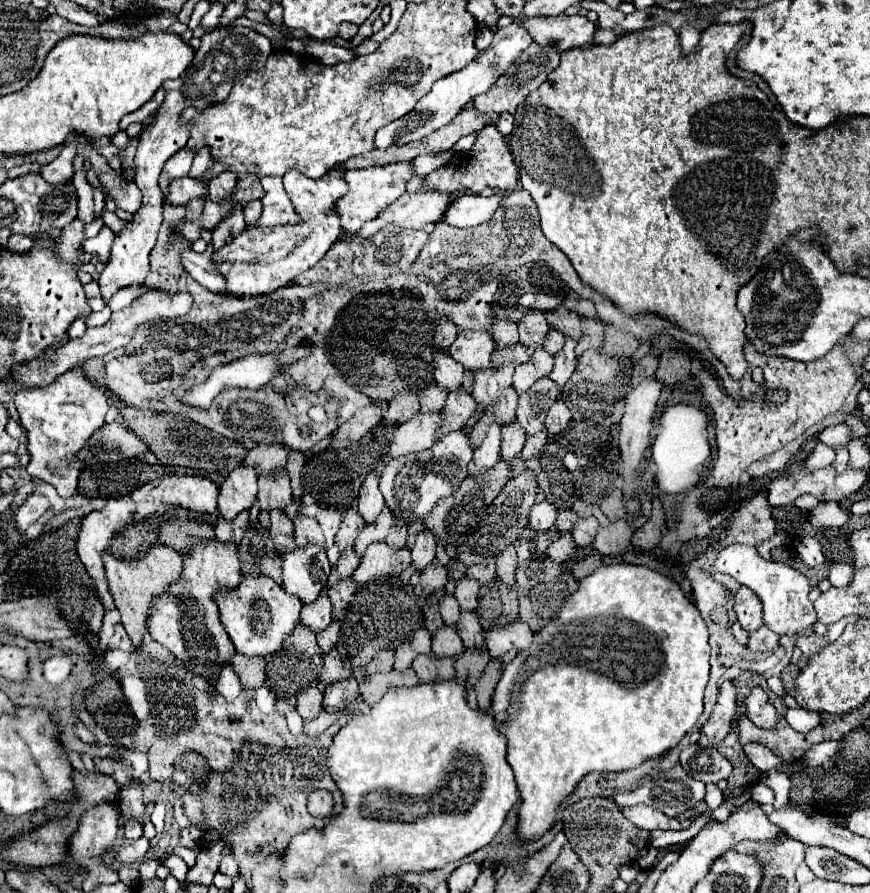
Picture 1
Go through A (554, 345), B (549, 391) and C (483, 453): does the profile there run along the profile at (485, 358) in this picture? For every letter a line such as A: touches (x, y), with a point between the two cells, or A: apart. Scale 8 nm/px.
A: apart
B: apart
C: apart

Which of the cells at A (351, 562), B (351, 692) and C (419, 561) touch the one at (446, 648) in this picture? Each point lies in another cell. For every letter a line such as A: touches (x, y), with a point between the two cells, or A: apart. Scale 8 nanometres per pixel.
A: apart
B: apart
C: apart

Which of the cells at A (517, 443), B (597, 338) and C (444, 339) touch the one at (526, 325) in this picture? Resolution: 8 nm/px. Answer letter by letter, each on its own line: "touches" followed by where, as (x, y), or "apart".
A: apart
B: apart
C: apart

